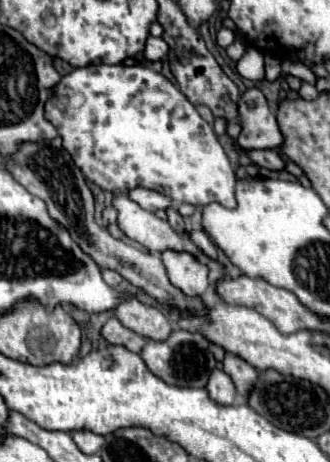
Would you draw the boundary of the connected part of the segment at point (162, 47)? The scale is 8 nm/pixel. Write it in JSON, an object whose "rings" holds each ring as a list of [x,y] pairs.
{"rings":[[[155,36],[147,38],[147,46],[145,46],[145,58],[147,60],[151,60],[151,62],[161,60],[167,52],[169,52],[169,46],[163,38],[155,38]]]}

